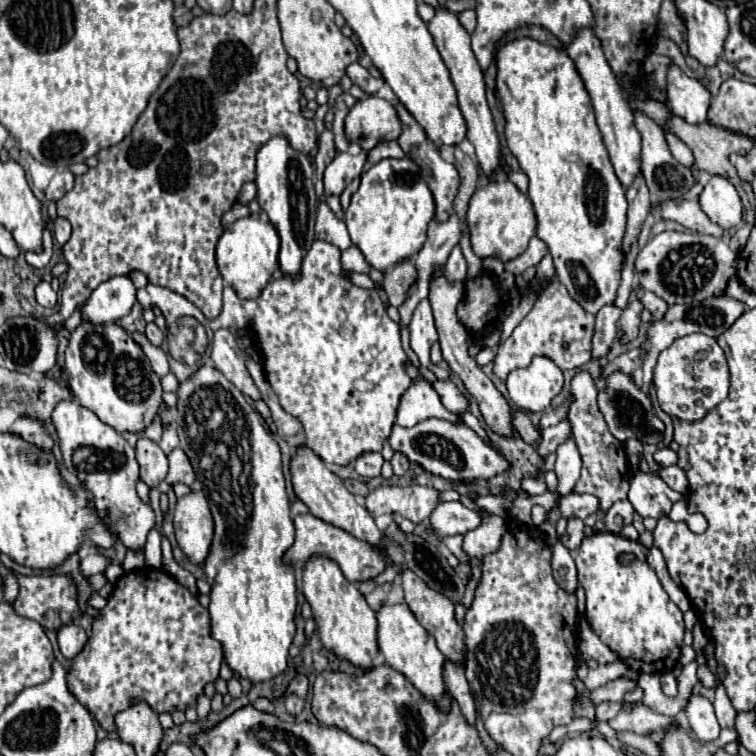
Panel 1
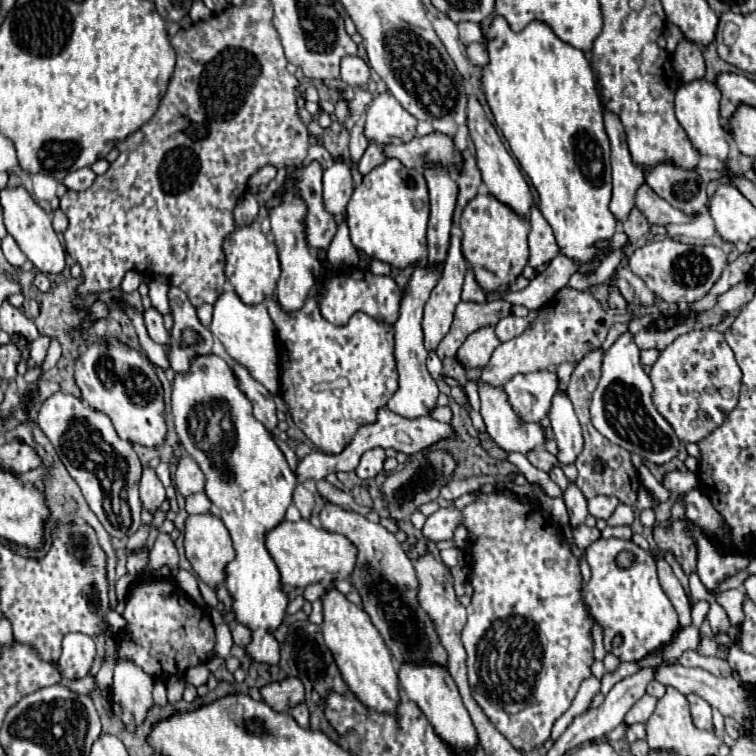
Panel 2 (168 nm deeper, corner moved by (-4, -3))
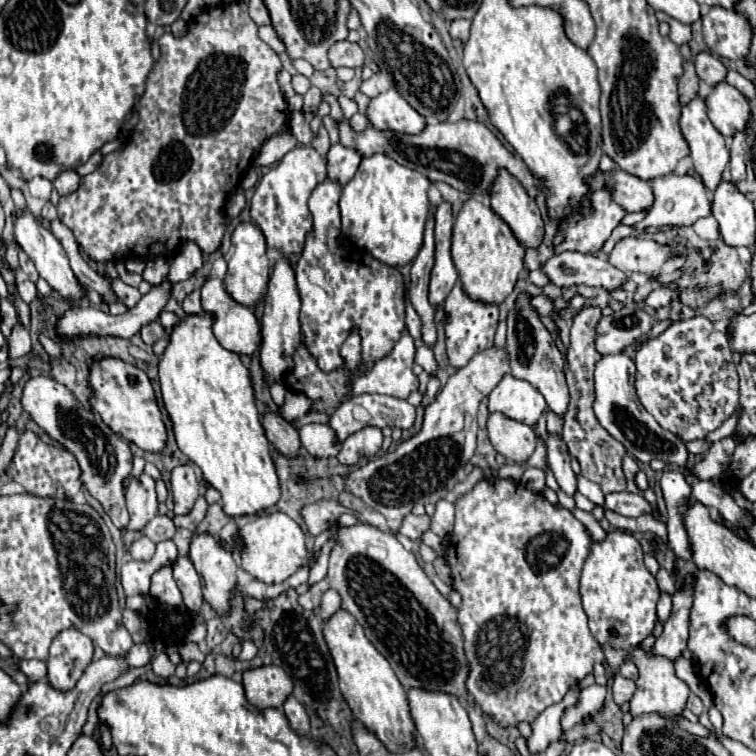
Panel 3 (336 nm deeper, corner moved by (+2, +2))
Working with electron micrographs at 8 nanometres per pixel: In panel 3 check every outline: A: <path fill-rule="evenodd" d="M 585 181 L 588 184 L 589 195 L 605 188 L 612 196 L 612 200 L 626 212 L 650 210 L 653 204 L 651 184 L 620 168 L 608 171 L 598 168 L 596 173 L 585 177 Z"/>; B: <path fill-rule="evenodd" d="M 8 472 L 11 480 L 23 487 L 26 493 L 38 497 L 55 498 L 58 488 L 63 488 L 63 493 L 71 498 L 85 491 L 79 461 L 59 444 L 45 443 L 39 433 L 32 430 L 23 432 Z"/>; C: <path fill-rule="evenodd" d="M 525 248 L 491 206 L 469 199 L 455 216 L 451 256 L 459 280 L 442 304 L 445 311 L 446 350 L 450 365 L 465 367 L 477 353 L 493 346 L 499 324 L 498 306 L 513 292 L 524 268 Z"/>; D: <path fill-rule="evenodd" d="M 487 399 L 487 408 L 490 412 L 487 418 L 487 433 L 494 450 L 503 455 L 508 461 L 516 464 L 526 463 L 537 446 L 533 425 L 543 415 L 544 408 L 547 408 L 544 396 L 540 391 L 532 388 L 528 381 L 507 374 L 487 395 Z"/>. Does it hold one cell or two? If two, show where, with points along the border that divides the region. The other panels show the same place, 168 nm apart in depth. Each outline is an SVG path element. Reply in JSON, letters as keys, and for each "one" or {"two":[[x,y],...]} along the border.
{"A":"one","B":"one","C":{"two":[[458,280],[463,292],[468,297],[497,306]]},"D":{"two":[[490,414],[492,412],[501,412],[509,418],[532,426]]}}

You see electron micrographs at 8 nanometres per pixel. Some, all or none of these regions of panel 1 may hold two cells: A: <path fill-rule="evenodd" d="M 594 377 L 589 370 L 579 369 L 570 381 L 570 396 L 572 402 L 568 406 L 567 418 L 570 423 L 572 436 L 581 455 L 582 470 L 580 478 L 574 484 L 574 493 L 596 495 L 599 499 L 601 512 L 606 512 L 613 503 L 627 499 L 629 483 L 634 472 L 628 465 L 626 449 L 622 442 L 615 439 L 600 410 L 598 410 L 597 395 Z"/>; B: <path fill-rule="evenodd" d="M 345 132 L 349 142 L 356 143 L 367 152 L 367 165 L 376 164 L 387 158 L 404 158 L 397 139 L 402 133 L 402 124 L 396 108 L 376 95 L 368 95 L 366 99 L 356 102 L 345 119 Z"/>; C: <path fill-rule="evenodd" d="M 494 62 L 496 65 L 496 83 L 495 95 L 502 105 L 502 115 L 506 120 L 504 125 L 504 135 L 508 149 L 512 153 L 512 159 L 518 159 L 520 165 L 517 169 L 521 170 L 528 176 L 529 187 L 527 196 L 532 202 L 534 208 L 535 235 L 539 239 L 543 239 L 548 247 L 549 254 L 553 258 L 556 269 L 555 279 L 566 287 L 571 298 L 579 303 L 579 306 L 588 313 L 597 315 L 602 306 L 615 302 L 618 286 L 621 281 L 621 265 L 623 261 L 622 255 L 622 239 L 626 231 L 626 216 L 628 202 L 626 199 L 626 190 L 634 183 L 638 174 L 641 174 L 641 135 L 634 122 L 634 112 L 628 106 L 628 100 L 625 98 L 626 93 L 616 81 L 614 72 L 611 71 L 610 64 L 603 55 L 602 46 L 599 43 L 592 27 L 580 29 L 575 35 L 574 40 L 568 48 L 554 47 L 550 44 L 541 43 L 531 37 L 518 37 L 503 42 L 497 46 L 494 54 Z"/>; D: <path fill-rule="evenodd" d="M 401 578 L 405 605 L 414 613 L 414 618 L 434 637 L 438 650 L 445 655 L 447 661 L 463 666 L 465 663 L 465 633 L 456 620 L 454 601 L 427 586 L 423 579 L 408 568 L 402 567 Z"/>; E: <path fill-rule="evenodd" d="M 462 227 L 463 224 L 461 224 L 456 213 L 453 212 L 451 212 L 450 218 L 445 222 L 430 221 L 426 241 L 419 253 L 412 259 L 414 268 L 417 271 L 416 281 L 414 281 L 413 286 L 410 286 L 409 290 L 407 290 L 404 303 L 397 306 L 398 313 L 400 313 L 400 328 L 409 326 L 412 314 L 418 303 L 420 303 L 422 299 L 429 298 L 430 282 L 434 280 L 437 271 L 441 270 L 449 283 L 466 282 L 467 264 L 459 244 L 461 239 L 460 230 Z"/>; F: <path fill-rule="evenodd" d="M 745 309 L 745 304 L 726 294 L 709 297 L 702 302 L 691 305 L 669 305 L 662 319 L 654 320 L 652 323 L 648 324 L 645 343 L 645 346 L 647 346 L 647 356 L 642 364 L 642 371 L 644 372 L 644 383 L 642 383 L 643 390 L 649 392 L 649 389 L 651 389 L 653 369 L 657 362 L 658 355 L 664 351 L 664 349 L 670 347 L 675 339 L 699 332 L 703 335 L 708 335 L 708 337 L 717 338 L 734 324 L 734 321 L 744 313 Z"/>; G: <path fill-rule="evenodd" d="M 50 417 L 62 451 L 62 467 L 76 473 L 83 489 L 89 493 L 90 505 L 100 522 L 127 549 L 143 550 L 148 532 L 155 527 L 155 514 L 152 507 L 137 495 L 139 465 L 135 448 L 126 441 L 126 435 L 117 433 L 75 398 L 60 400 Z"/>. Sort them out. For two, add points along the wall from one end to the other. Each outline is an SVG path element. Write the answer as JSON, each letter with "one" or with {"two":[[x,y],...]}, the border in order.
{"A":"one","B":{"two":[[396,140],[381,140],[366,151]]},"C":{"two":[[565,48],[587,90],[595,122],[615,176],[626,188]]},"D":"one","E":{"two":[[458,244],[452,248],[441,269]]},"F":"one","G":"one"}

